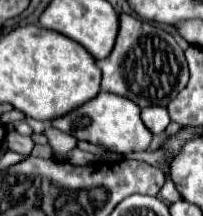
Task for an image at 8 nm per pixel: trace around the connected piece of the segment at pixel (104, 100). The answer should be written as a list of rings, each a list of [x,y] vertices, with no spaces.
[[[101,90],[99,96],[95,96],[87,104],[77,106],[73,112],[69,112],[65,116],[53,118],[49,124],[61,132],[75,136],[77,140],[97,144],[115,154],[127,154],[127,152],[135,152],[135,150],[147,150],[151,136],[153,136],[141,122],[139,112],[141,112],[141,108],[137,104],[129,102],[129,98],[121,98],[117,94]]]

